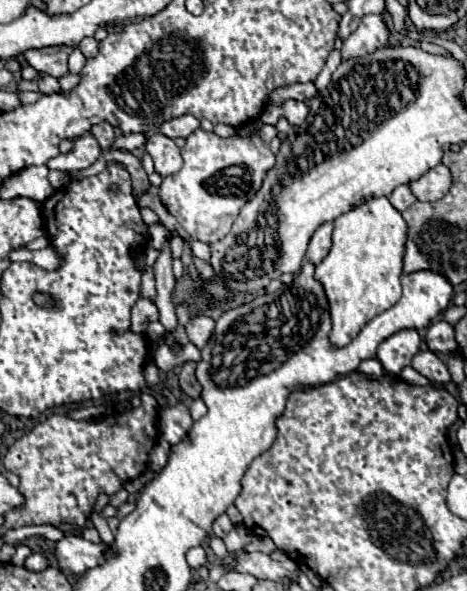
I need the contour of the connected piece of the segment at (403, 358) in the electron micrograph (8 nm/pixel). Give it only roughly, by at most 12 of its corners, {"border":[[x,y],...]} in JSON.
{"border":[[401,329],[377,347],[389,375],[399,375],[419,353],[415,329]]}

